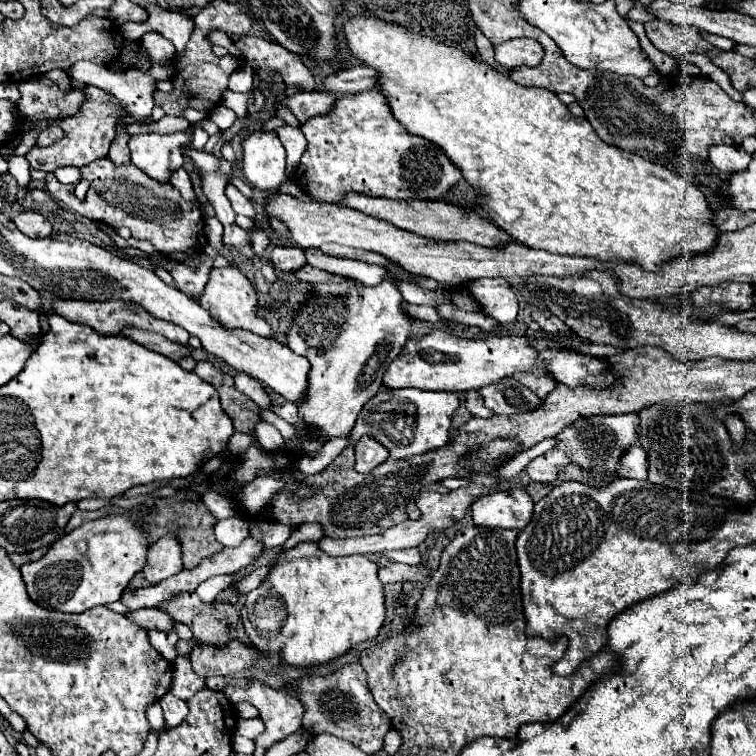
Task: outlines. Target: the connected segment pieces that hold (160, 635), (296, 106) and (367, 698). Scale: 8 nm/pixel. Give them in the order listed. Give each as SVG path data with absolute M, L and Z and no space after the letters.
M151 629L149 631L149 639L151 639L151 645L169 661L175 661L177 659L177 641L179 641L179 635L173 633L173 631L157 631L157 629Z
M303 91L303 93L287 99L287 107L291 107L291 111L299 119L299 123L305 123L313 115L327 113L335 99L337 97L331 95L329 91Z
M351 663L345 667L339 667L337 671L329 675L305 675L291 685L285 685L281 691L295 693L305 709L303 715L303 729L311 731L313 735L319 733L331 733L339 739L345 739L359 747L361 751L375 755L383 747L383 737L391 729L391 723L381 711L381 707L375 703L369 687L367 687L367 675L361 665Z

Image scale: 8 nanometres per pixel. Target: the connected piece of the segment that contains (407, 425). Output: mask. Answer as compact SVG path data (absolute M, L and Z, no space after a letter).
M395 389L391 393L377 393L361 411L353 431L345 439L331 439L319 451L305 453L297 463L301 475L315 475L335 459L345 447L355 447L363 435L371 435L379 441L393 459L411 459L413 455L423 455L435 449L441 449L449 443L449 425L455 409L459 407L457 395L447 391L423 391L423 389Z

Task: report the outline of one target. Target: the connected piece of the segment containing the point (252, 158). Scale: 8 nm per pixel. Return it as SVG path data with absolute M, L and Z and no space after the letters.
M247 139L243 143L245 179L261 191L279 191L289 179L285 169L285 149L279 139Z

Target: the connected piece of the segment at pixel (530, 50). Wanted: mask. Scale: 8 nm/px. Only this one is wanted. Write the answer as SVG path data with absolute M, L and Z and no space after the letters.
M509 39L499 45L493 45L495 51L495 61L505 69L511 71L519 65L529 65L537 67L545 55L543 47L535 39Z

